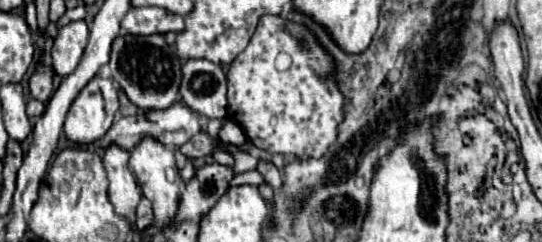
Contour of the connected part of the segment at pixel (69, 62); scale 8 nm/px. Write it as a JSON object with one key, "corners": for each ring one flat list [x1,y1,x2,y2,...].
{"corners":[[84,20,70,22,60,28,52,48,52,68,60,76,68,76,76,70,88,42,88,26]]}

